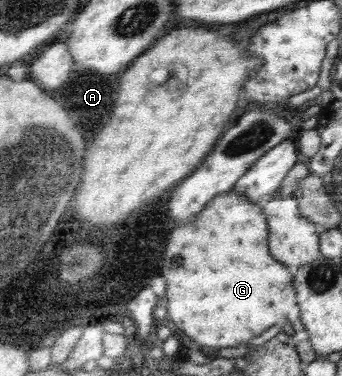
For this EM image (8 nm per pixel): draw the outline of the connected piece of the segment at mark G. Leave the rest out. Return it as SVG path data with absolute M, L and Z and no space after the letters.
M236 189L221 195L217 200L213 200L213 204L199 216L199 218L203 218L201 222L195 222L191 226L173 227L175 230L171 232L169 250L163 256L165 258L165 276L169 280L169 312L171 312L173 322L179 326L181 332L185 332L189 338L193 338L205 350L214 352L218 348L238 347L241 344L253 342L255 338L265 334L269 328L273 328L277 324L281 326L285 323L289 324L289 314L295 310L295 306L300 306L298 303L299 288L294 270L287 264L283 264L281 260L277 260L277 257L273 256L271 246L269 246L272 230L265 210L261 209L257 204L249 202L247 198L241 197L241 194Z

